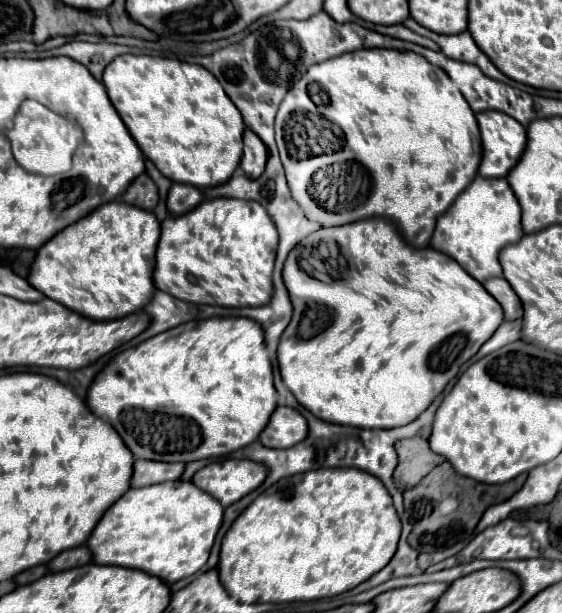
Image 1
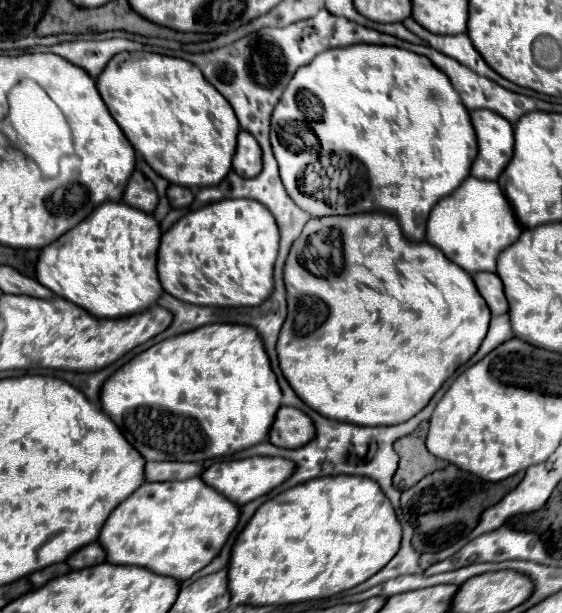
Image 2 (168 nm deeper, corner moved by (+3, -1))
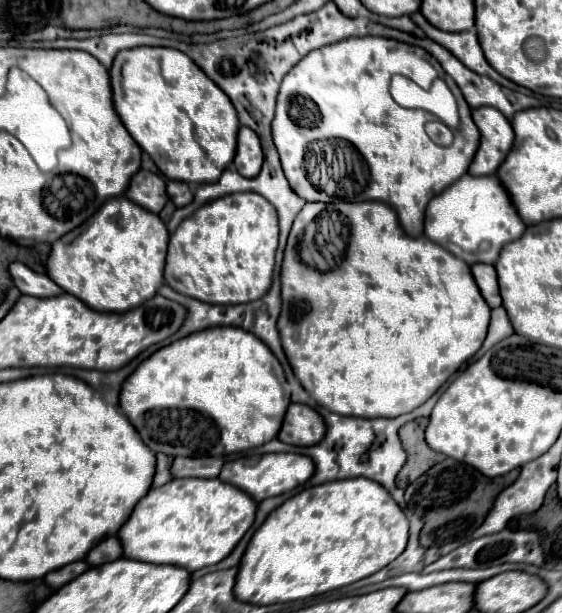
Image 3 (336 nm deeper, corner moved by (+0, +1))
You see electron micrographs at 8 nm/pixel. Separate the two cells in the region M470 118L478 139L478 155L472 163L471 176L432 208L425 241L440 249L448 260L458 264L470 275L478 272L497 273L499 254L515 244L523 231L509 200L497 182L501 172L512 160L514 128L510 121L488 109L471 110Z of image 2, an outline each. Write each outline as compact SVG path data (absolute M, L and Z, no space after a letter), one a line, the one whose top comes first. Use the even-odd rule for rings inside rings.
M488 109L471 110L470 118L478 139L478 155L472 163L471 176L475 176L476 179L498 181L501 172L512 160L515 144L513 124L497 112Z
M470 176L459 188L440 200L428 218L425 241L458 264L470 275L478 272L497 273L499 254L520 239L522 227L509 200L497 181Z

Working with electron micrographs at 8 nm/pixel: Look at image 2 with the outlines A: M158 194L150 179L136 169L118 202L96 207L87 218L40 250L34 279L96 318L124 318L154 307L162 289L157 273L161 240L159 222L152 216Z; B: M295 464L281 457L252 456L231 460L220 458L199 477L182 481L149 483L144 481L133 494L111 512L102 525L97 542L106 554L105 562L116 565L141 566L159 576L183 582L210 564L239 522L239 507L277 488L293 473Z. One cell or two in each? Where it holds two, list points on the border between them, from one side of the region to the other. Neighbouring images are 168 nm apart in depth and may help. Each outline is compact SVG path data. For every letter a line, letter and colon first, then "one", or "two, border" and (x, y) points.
A: two, border (121, 201), (136, 207), (151, 214)
B: two, border (198, 477), (208, 486), (213, 487), (220, 494), (239, 506)

